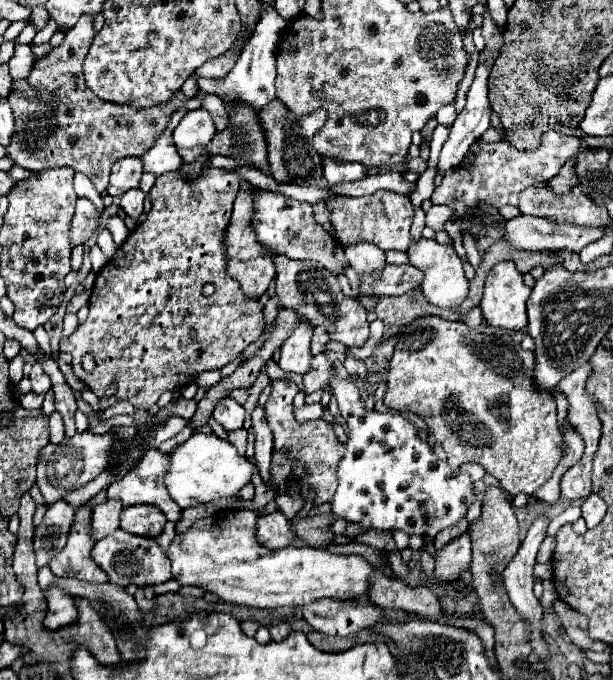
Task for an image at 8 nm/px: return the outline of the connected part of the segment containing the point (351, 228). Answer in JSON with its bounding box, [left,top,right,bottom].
[325,190,413,252]

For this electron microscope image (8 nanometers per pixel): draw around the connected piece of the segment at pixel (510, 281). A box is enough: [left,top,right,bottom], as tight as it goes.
[481,262,531,330]

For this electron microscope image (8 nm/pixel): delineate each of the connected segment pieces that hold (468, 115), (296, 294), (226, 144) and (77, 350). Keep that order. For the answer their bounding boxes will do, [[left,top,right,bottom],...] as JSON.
[[439,50,497,172],[275,256,369,348],[199,104,267,170],[59,168,267,410]]

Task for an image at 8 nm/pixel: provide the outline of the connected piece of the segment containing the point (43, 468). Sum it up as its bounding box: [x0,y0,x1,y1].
[37,432,113,504]

